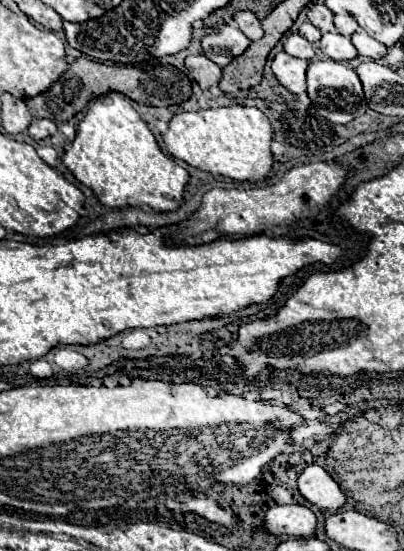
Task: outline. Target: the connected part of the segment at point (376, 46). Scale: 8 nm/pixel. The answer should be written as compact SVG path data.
M361 27L351 35L351 43L357 47L359 55L369 57L369 59L381 59L387 53L387 47L379 41L375 41L367 31L363 31Z

